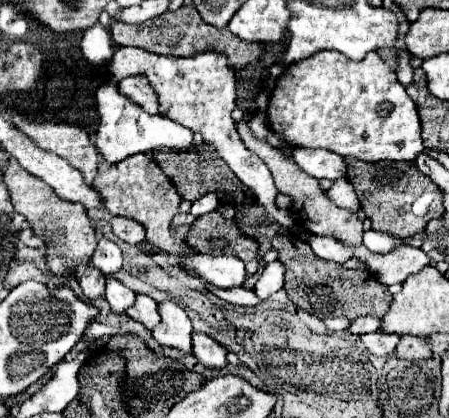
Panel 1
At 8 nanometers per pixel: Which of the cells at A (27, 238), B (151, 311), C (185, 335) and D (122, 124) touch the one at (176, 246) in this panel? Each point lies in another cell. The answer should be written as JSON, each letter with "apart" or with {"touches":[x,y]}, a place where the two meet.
{"A":"apart","B":"apart","C":"apart","D":{"touches":[121,161]}}

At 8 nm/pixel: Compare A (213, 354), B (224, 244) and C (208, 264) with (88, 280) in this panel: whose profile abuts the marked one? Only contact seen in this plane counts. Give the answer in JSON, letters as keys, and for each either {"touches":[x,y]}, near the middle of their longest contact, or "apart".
{"A":"apart","B":"apart","C":"apart"}

